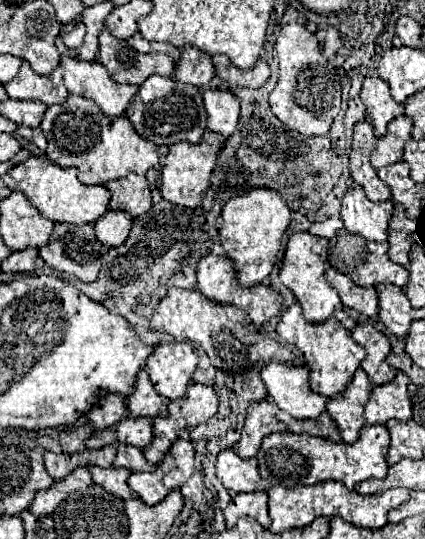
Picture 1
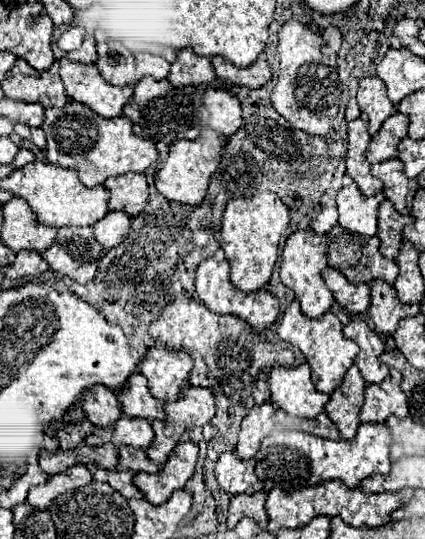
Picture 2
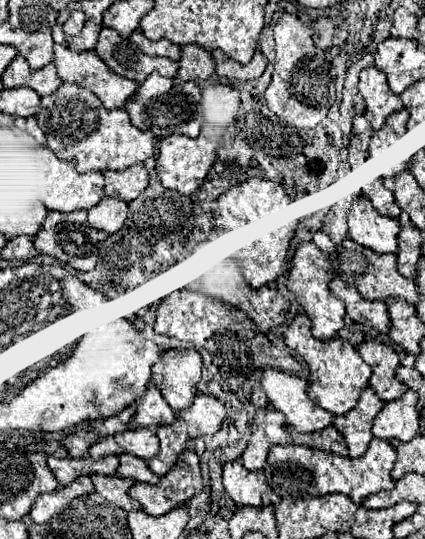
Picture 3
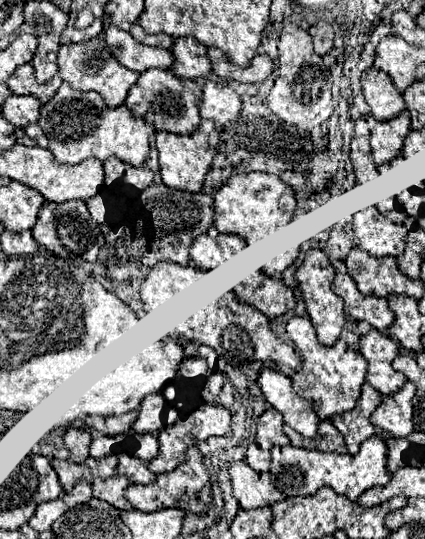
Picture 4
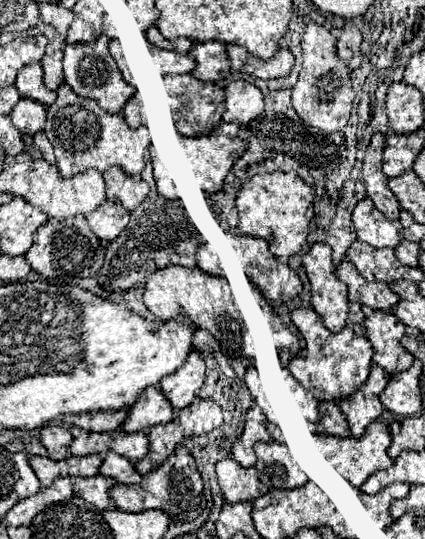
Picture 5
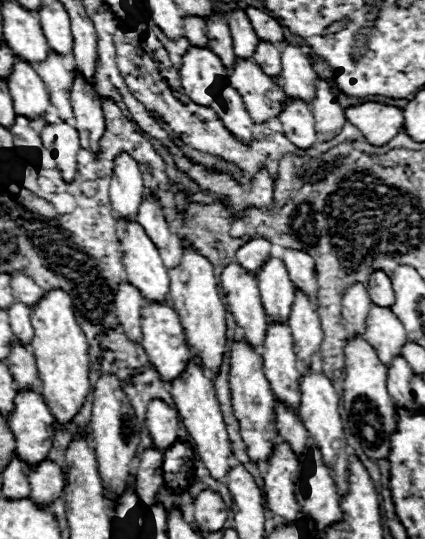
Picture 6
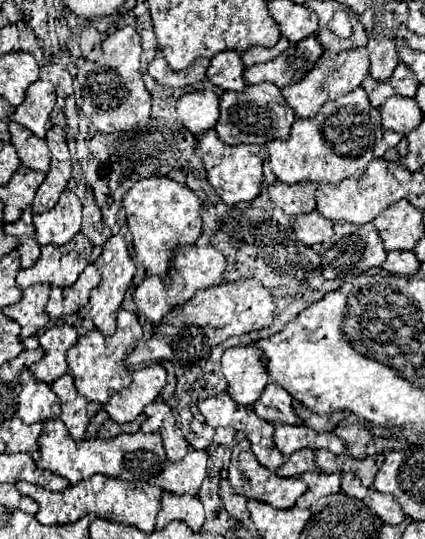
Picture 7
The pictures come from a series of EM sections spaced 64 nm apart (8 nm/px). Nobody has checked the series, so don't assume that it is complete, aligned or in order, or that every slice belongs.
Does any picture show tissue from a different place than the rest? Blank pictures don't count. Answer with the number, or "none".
6

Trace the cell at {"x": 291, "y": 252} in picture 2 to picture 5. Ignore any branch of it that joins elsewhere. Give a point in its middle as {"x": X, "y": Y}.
{"x": 329, "y": 295}

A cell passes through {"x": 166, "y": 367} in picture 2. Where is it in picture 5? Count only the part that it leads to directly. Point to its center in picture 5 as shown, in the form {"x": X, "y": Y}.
{"x": 182, "y": 389}

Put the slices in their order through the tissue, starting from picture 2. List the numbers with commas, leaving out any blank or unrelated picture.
2, 1, 3, 7, 4, 5

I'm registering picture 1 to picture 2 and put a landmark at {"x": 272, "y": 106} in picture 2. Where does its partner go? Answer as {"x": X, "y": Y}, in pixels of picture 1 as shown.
{"x": 269, "y": 107}

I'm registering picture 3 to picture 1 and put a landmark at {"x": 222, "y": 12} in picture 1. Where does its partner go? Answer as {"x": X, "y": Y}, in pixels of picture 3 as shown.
{"x": 220, "y": 8}

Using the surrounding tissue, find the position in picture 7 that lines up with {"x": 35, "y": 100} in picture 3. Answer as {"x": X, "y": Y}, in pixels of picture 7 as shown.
{"x": 385, "y": 111}

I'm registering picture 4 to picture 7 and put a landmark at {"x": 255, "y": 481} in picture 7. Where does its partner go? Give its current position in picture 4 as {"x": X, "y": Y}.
{"x": 177, "y": 488}

